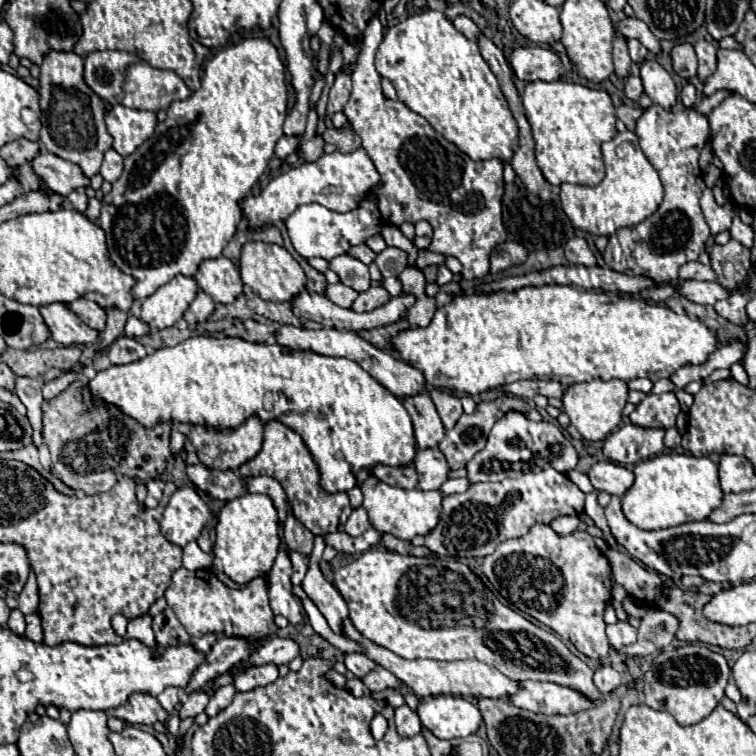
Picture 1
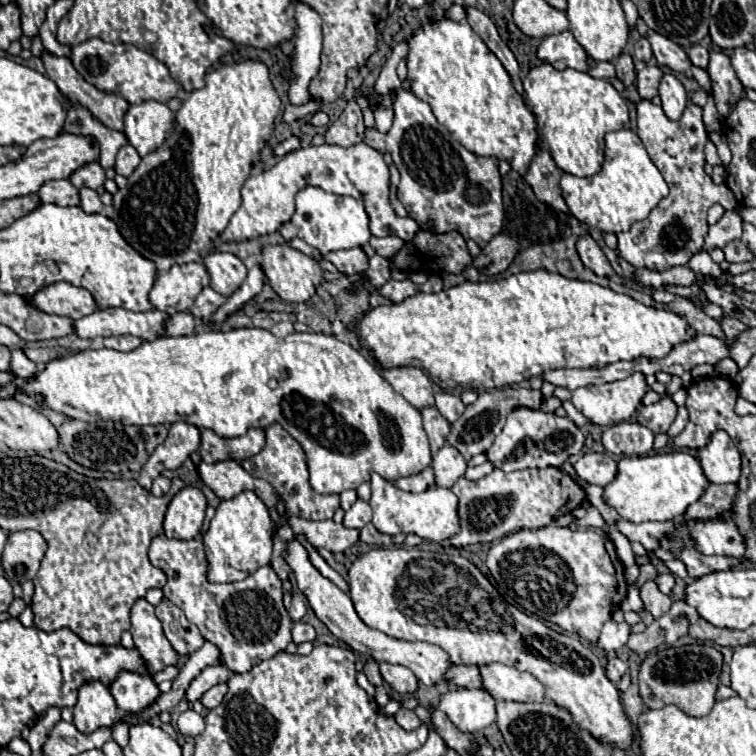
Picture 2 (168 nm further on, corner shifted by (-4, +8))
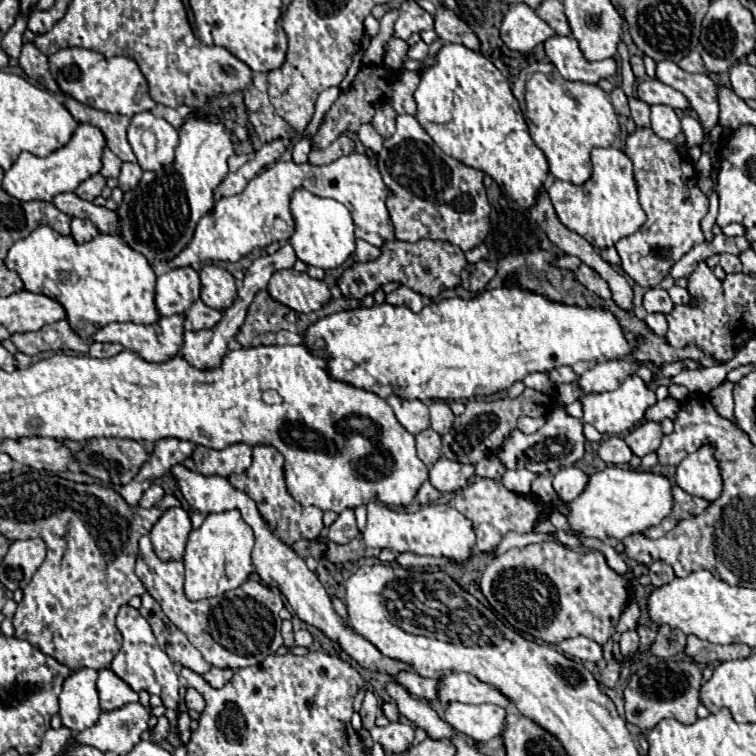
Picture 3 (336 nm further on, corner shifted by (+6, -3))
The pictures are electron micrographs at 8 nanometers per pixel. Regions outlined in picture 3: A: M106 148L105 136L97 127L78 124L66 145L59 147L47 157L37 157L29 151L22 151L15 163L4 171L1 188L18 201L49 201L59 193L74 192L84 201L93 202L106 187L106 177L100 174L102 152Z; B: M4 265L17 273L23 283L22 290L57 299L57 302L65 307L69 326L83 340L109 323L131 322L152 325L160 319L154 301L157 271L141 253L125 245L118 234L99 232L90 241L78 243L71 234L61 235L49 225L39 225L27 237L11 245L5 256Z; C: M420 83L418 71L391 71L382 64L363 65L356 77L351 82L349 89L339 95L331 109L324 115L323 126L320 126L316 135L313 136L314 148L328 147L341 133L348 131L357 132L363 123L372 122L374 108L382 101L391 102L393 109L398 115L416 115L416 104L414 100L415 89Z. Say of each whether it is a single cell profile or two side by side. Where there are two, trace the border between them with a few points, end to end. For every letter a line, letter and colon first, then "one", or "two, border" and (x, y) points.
A: two, border (99, 173), (97, 172), (86, 178), (74, 191)
B: one
C: one

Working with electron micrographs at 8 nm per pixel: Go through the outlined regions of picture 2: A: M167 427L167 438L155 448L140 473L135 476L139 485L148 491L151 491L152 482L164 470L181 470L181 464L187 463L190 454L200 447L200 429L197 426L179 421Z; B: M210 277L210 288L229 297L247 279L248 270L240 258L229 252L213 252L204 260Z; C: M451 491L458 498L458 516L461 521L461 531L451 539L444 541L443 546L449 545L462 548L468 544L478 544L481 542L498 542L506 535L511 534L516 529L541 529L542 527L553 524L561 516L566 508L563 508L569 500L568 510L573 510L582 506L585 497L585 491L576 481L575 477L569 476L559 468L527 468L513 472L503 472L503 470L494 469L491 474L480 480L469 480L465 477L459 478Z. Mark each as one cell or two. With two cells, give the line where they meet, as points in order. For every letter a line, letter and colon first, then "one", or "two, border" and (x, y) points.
A: one
B: one
C: one

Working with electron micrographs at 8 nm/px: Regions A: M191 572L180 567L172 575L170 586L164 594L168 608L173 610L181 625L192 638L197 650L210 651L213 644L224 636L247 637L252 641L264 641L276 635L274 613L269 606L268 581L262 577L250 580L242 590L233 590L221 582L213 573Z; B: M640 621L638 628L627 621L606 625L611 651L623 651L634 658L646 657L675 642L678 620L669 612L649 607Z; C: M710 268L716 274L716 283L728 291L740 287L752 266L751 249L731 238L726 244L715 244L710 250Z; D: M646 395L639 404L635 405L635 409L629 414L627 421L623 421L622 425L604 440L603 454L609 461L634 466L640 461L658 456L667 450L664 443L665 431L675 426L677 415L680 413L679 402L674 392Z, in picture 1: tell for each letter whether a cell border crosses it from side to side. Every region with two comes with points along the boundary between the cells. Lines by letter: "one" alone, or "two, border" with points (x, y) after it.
A: two, border (224, 635), (219, 631), (211, 631), (192, 639)
B: two, border (638, 628), (634, 642), (621, 650)
C: one
D: two, border (626, 421), (645, 427), (662, 427), (665, 429)

